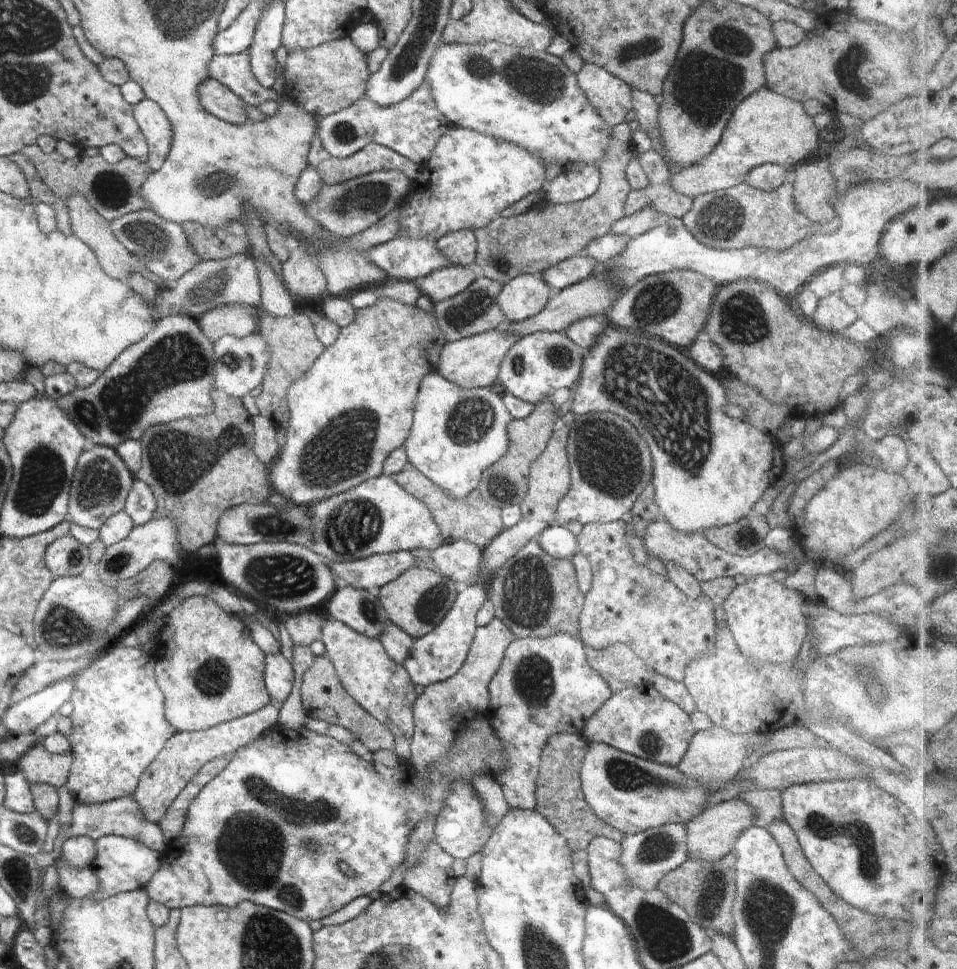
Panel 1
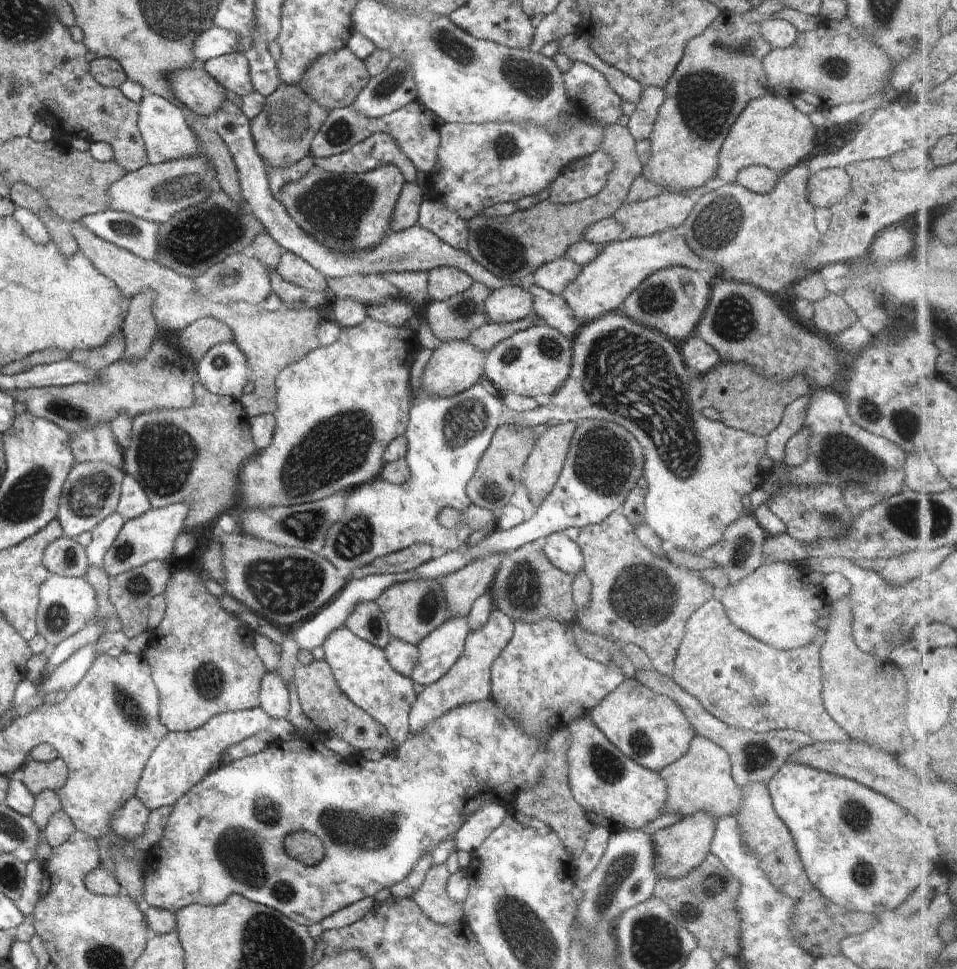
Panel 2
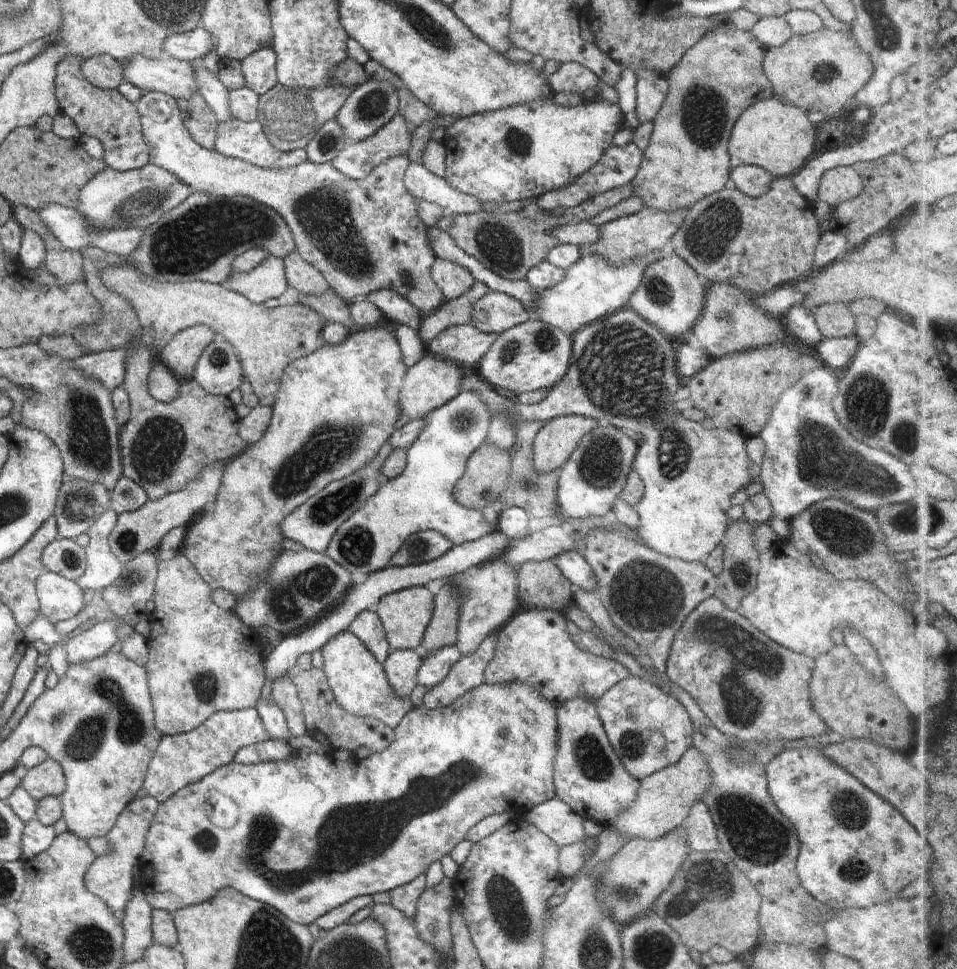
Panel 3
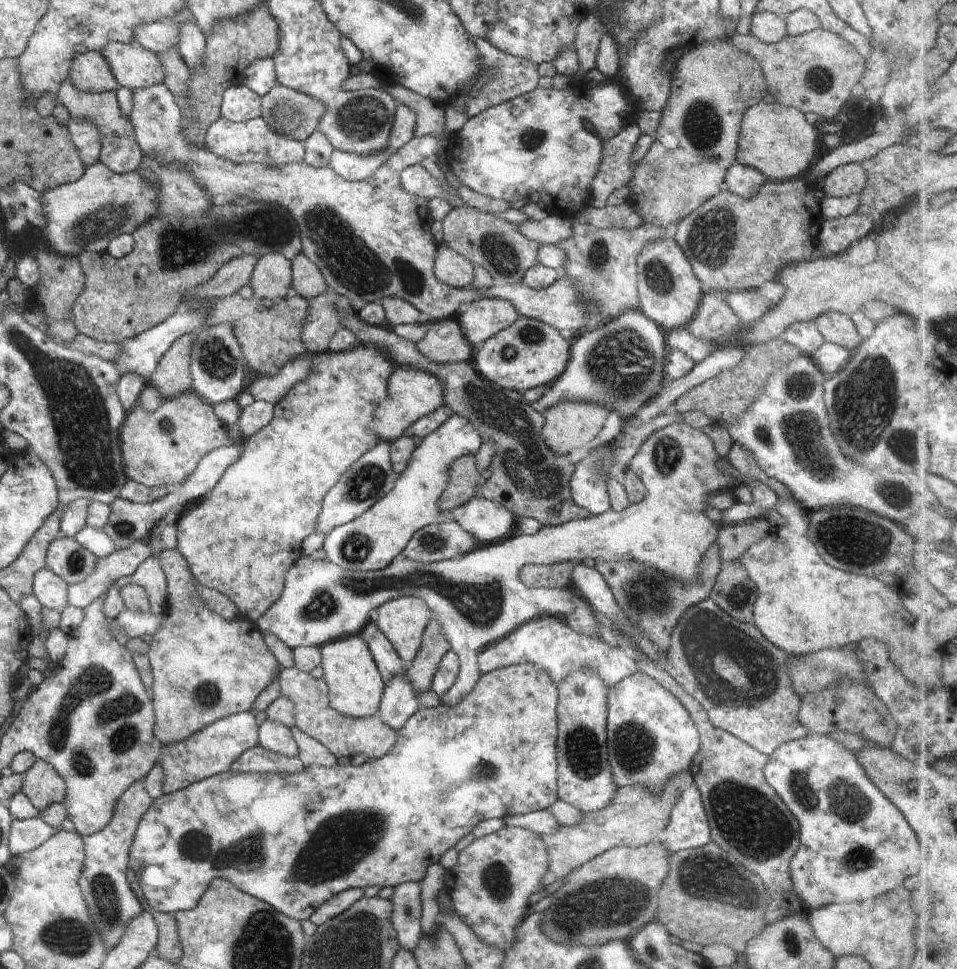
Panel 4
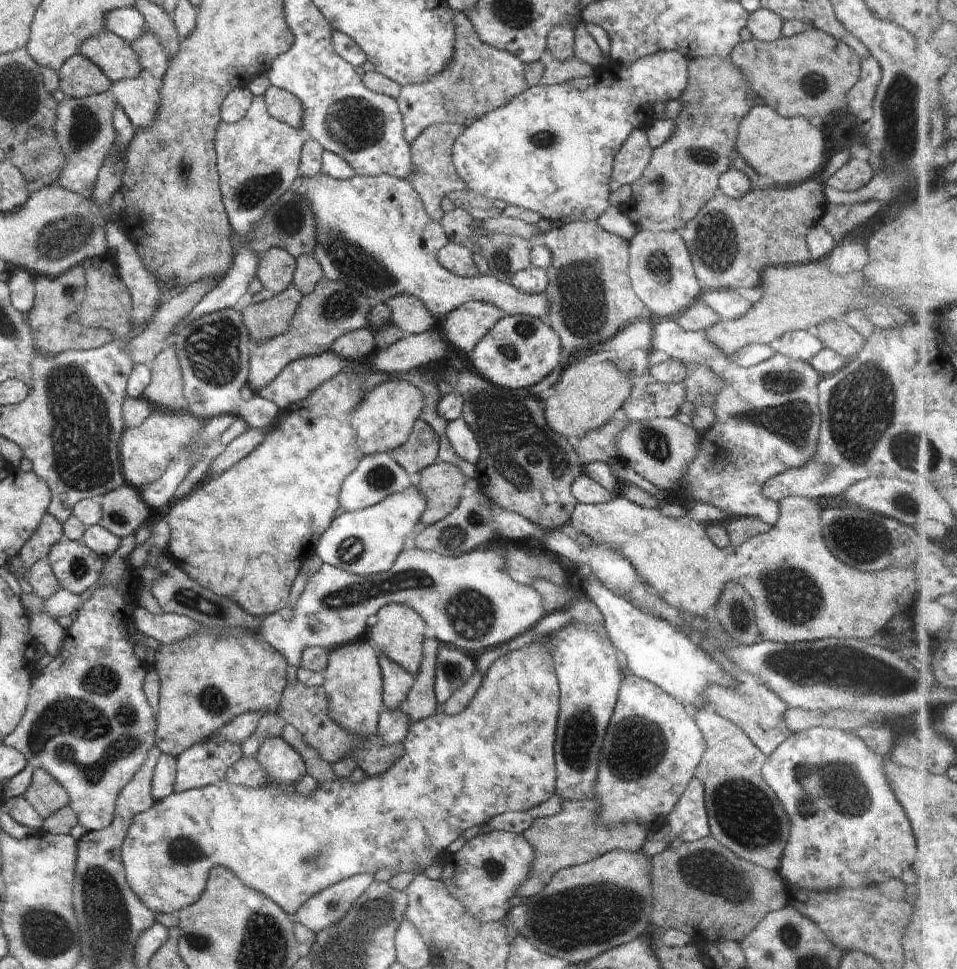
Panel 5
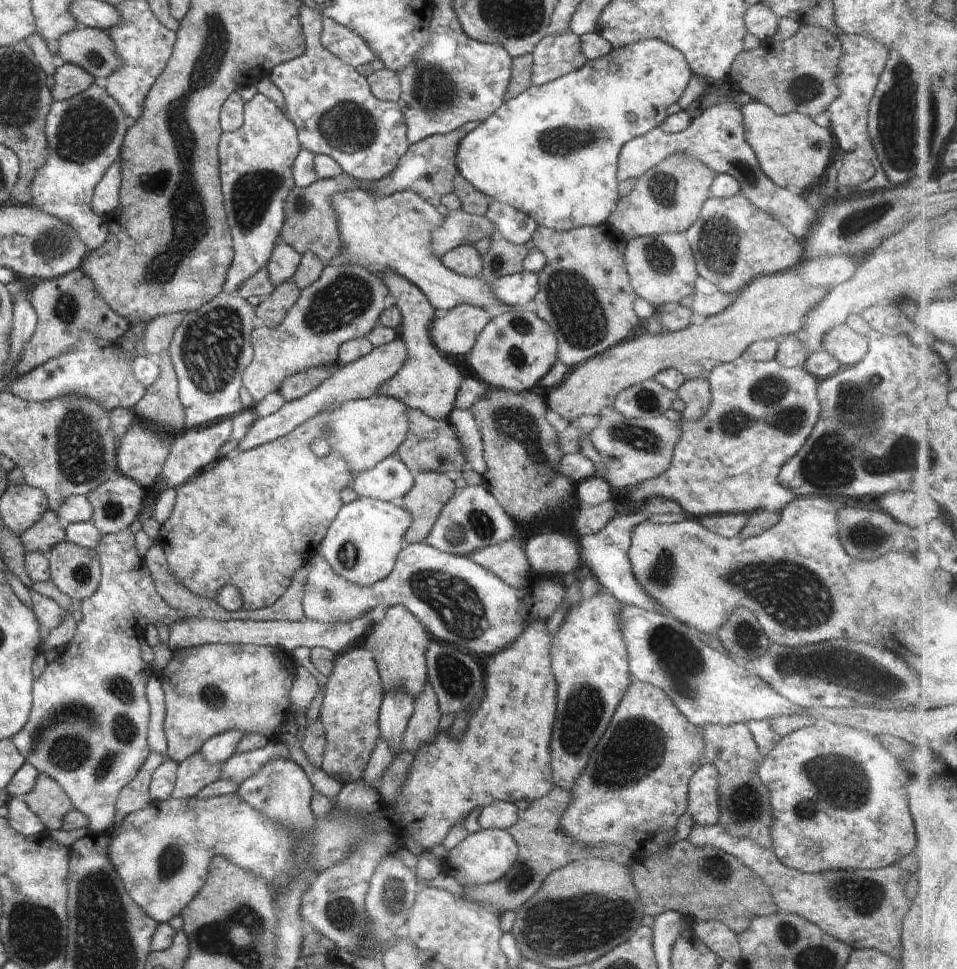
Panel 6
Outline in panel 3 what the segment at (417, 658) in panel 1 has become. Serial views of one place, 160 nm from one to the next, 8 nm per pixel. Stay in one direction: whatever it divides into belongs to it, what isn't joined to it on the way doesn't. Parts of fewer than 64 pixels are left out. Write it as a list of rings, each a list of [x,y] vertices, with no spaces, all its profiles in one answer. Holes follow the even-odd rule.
[[[456,645],[445,646],[425,655],[422,646],[416,650],[421,656],[421,665],[416,680],[427,689],[440,684],[462,656]]]

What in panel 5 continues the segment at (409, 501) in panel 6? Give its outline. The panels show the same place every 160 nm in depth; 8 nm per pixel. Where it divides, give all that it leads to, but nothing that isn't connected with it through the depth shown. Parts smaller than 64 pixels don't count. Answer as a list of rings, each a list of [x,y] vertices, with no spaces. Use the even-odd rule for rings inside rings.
[[[439,461],[421,470],[417,487],[427,498],[421,522],[428,526],[441,521],[460,504],[465,474],[455,464]]]

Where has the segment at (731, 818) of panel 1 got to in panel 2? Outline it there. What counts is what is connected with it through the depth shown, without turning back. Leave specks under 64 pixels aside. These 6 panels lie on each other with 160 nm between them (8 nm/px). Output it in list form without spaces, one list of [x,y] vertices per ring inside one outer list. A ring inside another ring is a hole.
[[[698,811],[684,817],[671,827],[656,831],[653,836],[657,852],[657,871],[660,877],[680,878],[694,870],[711,853],[718,817],[709,812]]]

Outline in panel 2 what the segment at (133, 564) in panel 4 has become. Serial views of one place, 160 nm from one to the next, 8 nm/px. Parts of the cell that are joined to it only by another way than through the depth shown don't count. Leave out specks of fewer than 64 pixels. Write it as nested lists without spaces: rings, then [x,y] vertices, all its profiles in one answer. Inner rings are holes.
[[[114,512],[102,520],[102,522],[99,522],[94,530],[91,530],[92,540],[85,547],[85,551],[92,565],[103,568],[105,554],[114,544],[125,522],[125,518]]]

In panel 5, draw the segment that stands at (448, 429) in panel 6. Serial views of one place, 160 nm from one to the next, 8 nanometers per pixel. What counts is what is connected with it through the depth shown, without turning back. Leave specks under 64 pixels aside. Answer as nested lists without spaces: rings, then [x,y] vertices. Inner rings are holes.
[[[418,418],[408,440],[388,453],[408,474],[421,472],[440,461],[439,436],[426,421]]]

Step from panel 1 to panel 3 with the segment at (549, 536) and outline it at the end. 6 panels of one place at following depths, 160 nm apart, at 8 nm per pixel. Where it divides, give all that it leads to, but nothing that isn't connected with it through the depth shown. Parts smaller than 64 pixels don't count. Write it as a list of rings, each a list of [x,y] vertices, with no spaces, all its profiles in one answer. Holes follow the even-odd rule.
[[[566,551],[551,560],[571,582],[572,588],[596,592],[597,578],[589,562],[578,551]]]

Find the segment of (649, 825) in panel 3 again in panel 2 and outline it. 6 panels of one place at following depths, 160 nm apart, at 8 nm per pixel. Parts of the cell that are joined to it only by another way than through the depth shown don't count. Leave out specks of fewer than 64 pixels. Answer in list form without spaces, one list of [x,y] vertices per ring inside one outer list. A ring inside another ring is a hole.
[[[696,734],[688,752],[659,772],[667,786],[665,812],[687,817],[704,811],[718,818],[735,817],[743,802],[743,788],[732,778],[730,768],[728,753],[709,738]]]

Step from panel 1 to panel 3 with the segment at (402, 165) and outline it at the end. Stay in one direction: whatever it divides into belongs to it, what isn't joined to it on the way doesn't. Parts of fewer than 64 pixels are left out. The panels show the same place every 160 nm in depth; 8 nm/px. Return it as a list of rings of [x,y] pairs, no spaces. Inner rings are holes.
[[[396,115],[390,122],[379,128],[370,137],[361,141],[350,142],[330,161],[330,164],[343,175],[354,180],[367,177],[372,169],[385,160],[394,157],[406,157],[410,150],[411,132],[408,122],[400,115]]]

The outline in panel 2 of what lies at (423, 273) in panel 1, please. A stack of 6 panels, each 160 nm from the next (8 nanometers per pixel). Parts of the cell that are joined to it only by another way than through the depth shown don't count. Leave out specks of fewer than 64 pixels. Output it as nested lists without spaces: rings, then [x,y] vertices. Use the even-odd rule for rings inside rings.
[[[231,101],[223,102],[221,110],[208,119],[207,127],[217,132],[226,143],[232,155],[239,174],[239,189],[244,201],[249,204],[251,213],[265,226],[266,232],[281,246],[283,250],[293,252],[319,270],[325,277],[340,278],[348,275],[383,275],[384,273],[415,273],[431,271],[440,267],[454,267],[470,275],[474,281],[484,284],[491,291],[508,285],[486,268],[478,264],[467,251],[457,249],[440,240],[438,235],[418,226],[418,224],[400,232],[389,232],[383,241],[371,249],[350,254],[331,250],[325,244],[319,243],[286,212],[283,204],[274,198],[269,189],[268,172],[263,160],[255,149],[251,135],[251,122],[246,118],[241,108]]]

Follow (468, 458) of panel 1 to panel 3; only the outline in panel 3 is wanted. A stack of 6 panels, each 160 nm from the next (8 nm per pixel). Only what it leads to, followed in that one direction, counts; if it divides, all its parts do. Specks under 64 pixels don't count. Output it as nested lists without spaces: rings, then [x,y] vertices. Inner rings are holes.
[[[463,390],[460,394],[457,394],[453,399],[450,399],[446,404],[427,412],[423,417],[423,427],[420,430],[418,438],[415,438],[415,441],[412,443],[412,446],[407,448],[407,465],[404,469],[404,472],[393,479],[387,479],[384,484],[378,487],[378,490],[375,492],[374,496],[370,497],[366,504],[363,507],[360,507],[336,532],[333,534],[332,540],[329,542],[328,548],[326,549],[325,554],[328,555],[334,562],[337,562],[340,566],[343,566],[350,574],[353,574],[356,577],[361,577],[364,574],[370,574],[374,571],[380,571],[389,564],[391,556],[403,545],[403,542],[413,534],[422,532],[422,531],[438,531],[442,533],[450,542],[453,542],[454,545],[461,545],[465,542],[475,541],[487,534],[493,533],[497,530],[496,521],[494,525],[491,525],[487,522],[482,515],[481,510],[474,510],[466,508],[464,505],[457,503],[453,498],[453,490],[456,486],[460,477],[464,474],[466,463],[468,457],[477,449],[484,444],[484,441],[487,440],[489,426],[491,423],[491,414],[485,405],[485,402],[481,399],[479,394],[476,394],[472,391]]]

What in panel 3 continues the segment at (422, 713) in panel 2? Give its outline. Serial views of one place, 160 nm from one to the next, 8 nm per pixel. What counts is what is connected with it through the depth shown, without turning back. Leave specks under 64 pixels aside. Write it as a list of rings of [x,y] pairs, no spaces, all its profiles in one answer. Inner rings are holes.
[[[497,633],[489,634],[482,640],[474,652],[462,655],[460,660],[452,666],[448,676],[440,684],[427,690],[423,698],[422,707],[428,710],[436,710],[440,707],[450,706],[457,698],[464,696],[469,690],[474,690],[476,687],[484,684],[484,671],[486,670],[488,663],[494,658],[496,641]]]

